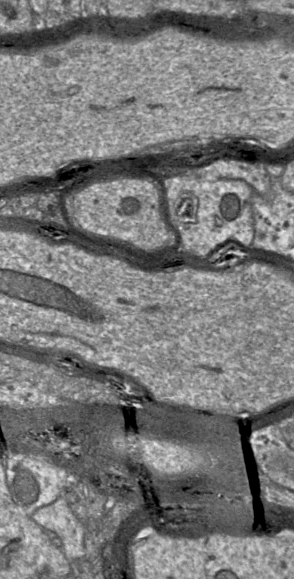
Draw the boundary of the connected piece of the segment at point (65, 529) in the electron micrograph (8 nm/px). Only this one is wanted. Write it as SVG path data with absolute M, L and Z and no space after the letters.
M63 497L37 509L31 518L43 529L58 535L62 541L62 551L69 562L85 557L85 525L75 516Z

